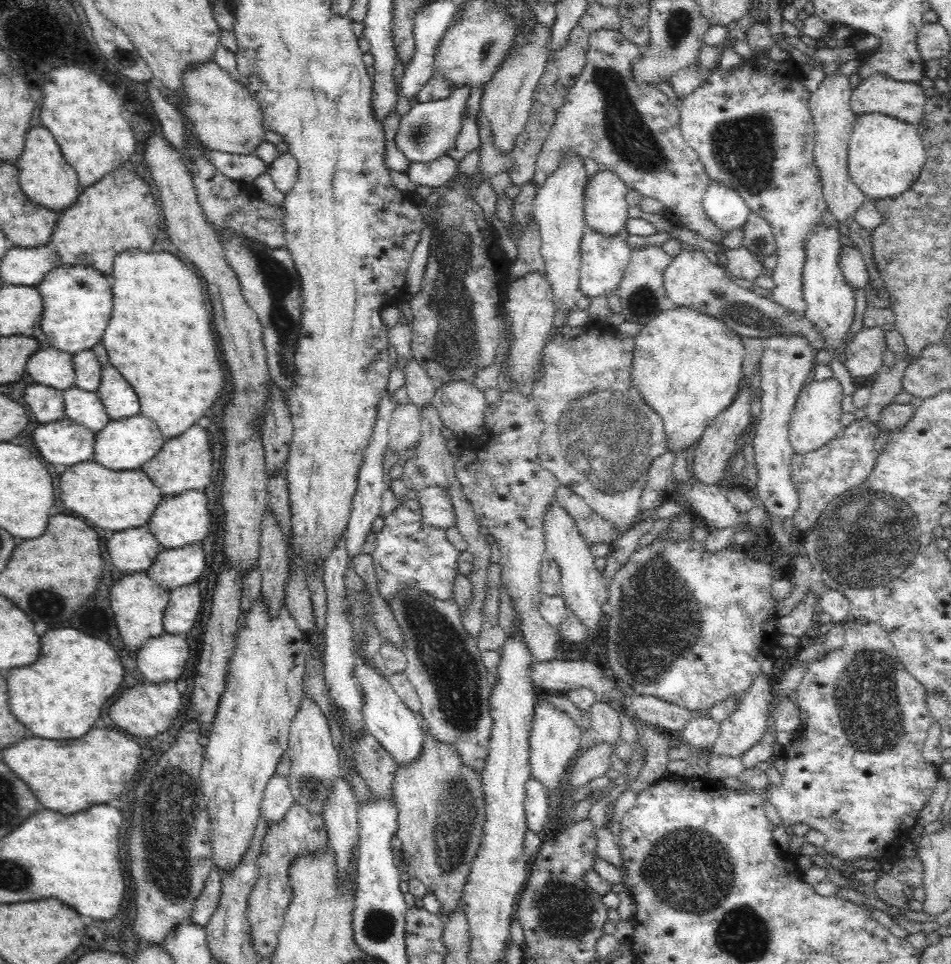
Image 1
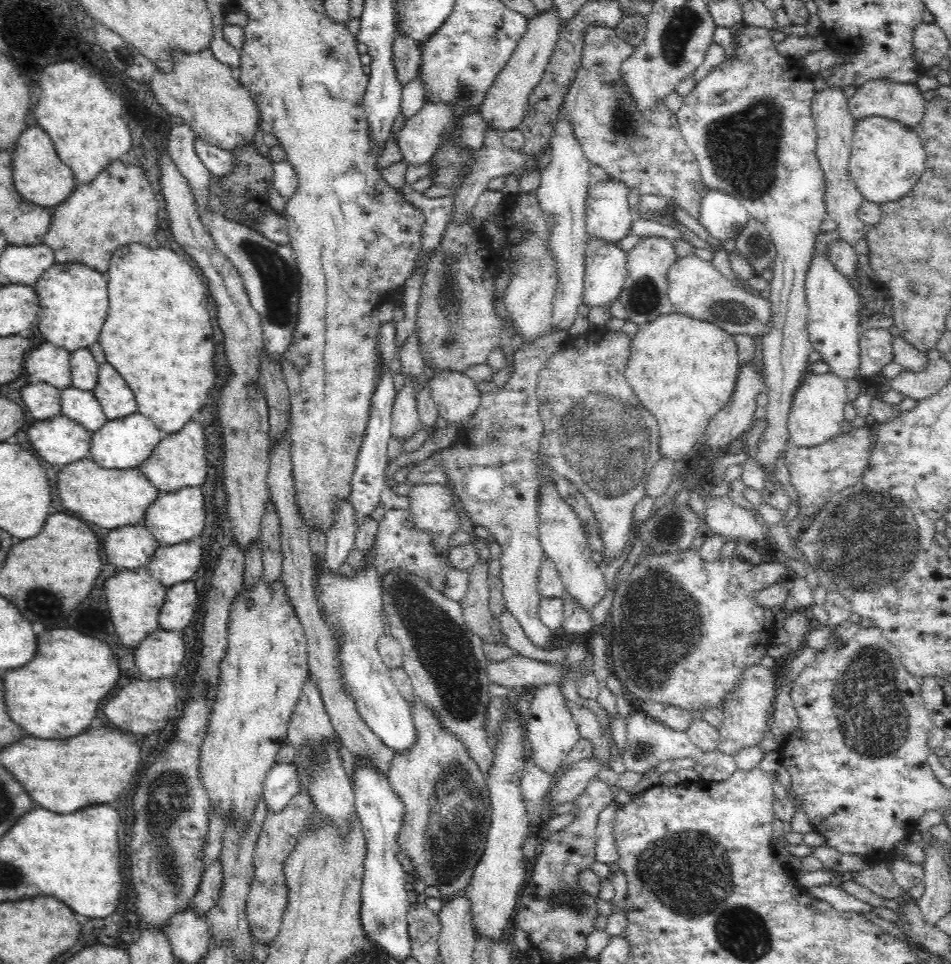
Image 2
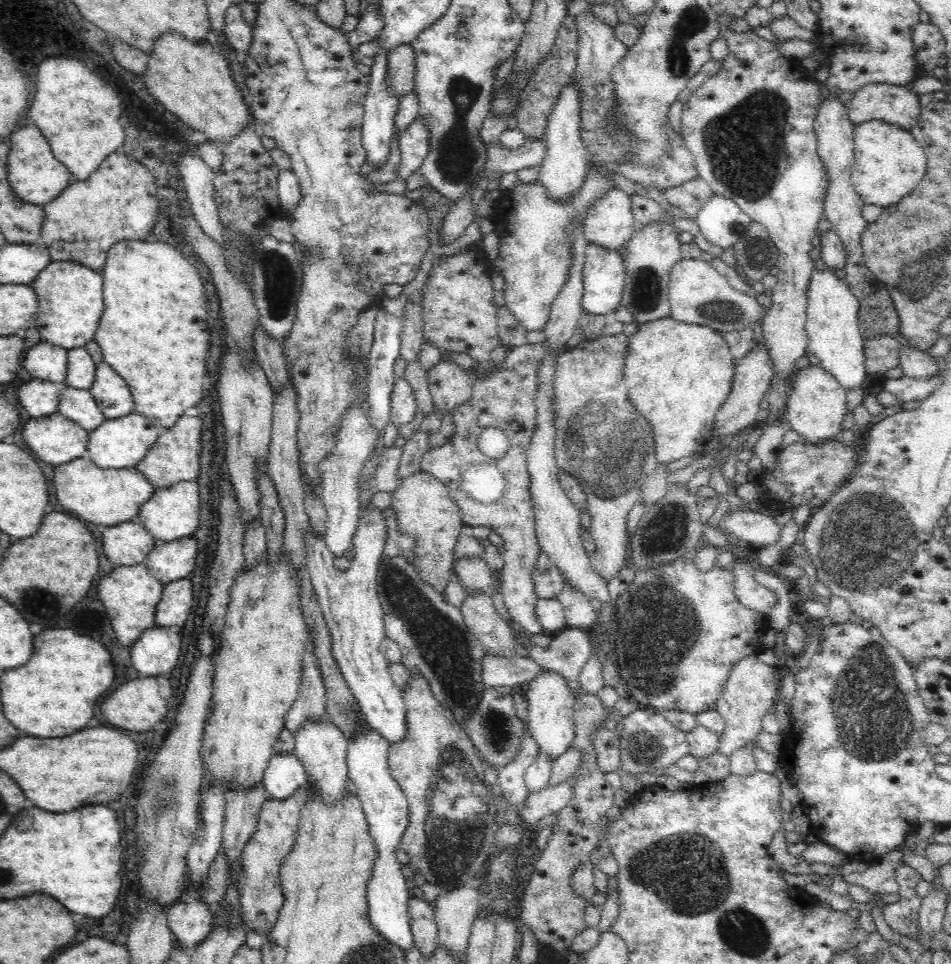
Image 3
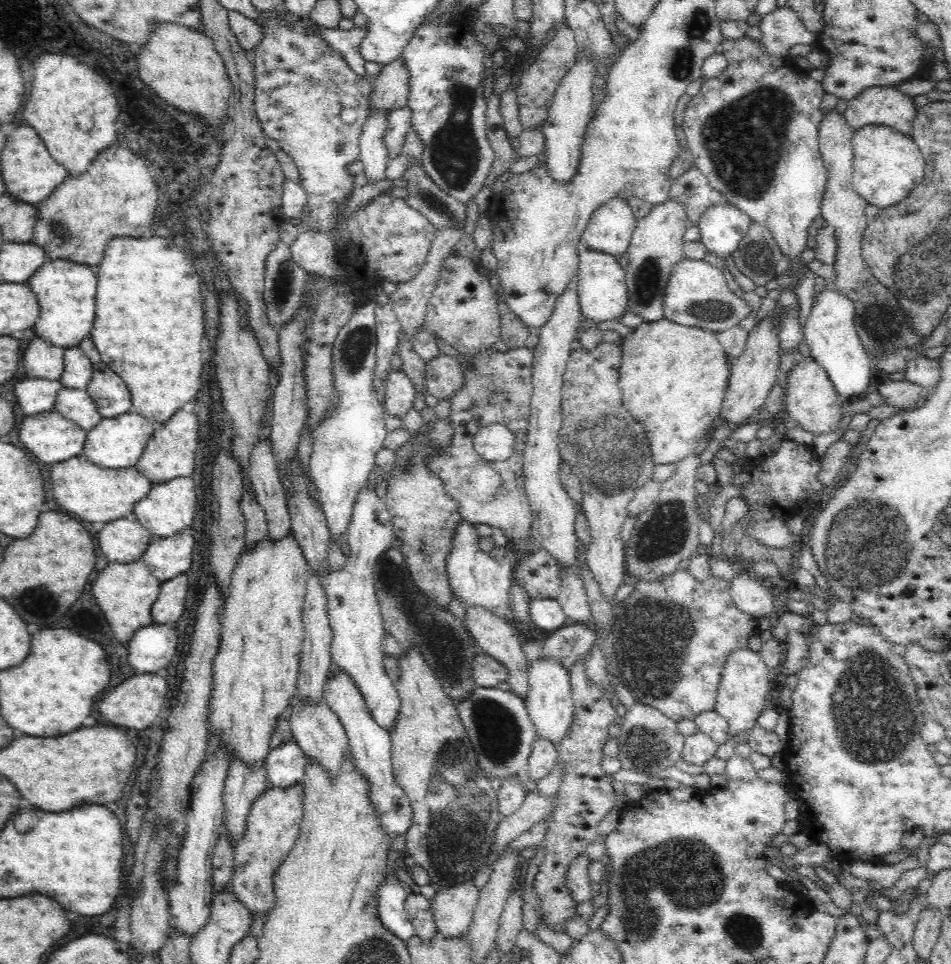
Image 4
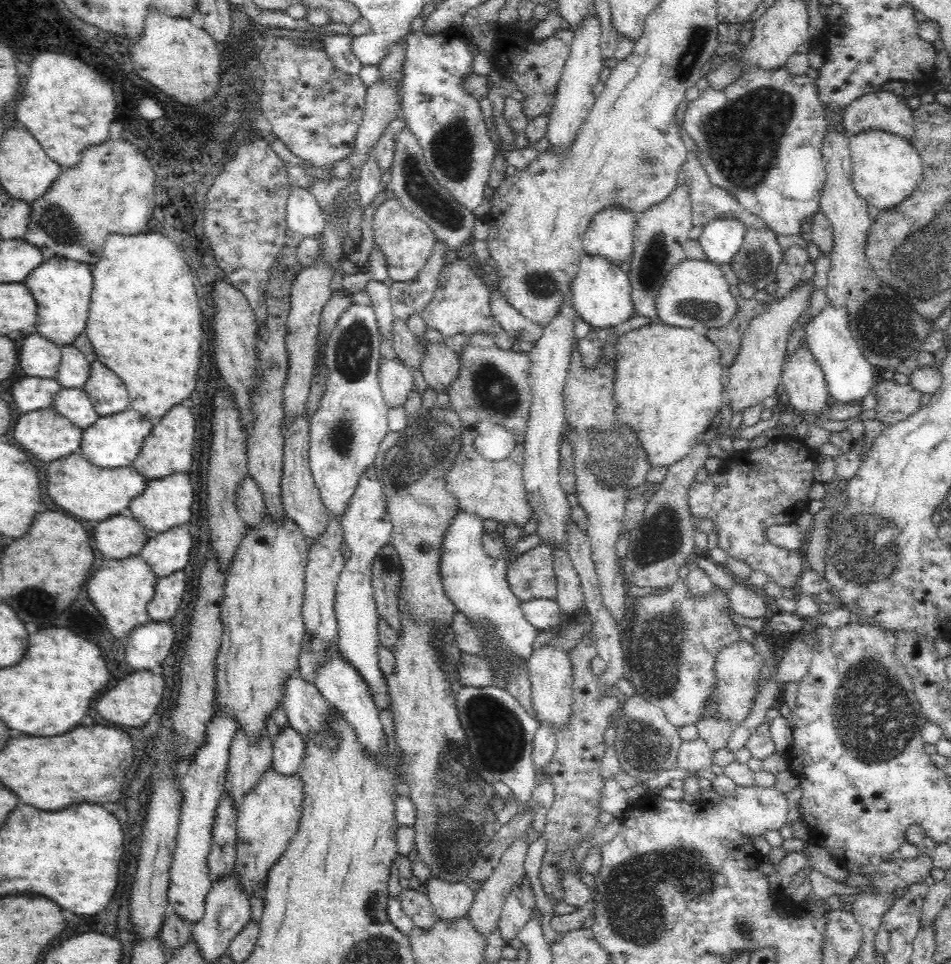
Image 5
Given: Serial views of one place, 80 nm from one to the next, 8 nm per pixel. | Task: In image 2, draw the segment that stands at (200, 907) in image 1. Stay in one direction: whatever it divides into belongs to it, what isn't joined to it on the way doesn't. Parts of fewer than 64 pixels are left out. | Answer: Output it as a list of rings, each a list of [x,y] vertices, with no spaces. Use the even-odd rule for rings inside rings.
[[[220,858],[214,860],[204,870],[204,874],[198,884],[191,906],[200,914],[207,914],[208,910],[218,902],[223,885],[223,868]]]

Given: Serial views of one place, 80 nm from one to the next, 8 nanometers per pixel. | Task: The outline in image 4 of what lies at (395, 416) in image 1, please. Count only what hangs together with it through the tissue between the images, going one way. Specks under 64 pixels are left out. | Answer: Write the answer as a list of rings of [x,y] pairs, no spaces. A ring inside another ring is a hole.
[[[390,366],[388,374],[384,376],[384,402],[388,415],[403,418],[406,411],[414,402],[415,387],[408,375],[401,368]]]

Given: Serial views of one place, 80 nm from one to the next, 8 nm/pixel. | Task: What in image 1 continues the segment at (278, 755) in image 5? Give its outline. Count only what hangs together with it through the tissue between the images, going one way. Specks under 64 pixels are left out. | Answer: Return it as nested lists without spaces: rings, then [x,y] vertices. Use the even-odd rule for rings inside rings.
[[[274,772],[264,787],[261,813],[267,823],[278,822],[284,818],[286,810],[295,802],[289,788],[288,776],[280,776]]]

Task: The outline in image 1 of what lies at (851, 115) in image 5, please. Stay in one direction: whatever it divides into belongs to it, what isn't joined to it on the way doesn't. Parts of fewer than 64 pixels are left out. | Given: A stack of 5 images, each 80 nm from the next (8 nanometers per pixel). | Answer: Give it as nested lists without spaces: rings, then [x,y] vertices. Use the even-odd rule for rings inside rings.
[[[876,73],[861,80],[859,86],[851,94],[850,104],[856,116],[864,113],[885,113],[905,123],[918,126],[924,116],[926,99],[924,89],[918,83],[900,82],[892,77]]]

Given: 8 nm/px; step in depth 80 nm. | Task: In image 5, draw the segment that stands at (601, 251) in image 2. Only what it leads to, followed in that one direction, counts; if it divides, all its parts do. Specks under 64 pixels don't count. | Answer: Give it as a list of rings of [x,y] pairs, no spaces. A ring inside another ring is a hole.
[[[581,257],[576,278],[571,282],[570,294],[577,317],[601,332],[611,333],[615,328],[622,328],[636,315],[629,275],[603,257]]]

